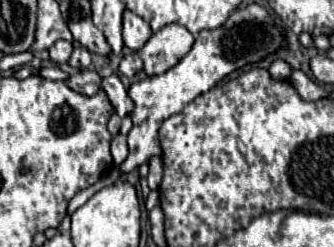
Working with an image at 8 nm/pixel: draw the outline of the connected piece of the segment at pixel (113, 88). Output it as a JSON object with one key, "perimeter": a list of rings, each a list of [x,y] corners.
{"perimeter":[[[111,74],[111,76],[103,78],[101,88],[103,88],[103,90],[105,90],[105,94],[109,96],[109,100],[111,100],[111,104],[113,104],[113,108],[115,108],[115,112],[117,112],[117,114],[129,114],[129,112],[131,112],[133,102],[129,100],[127,90],[125,90],[125,86],[121,84],[119,76]]]}

